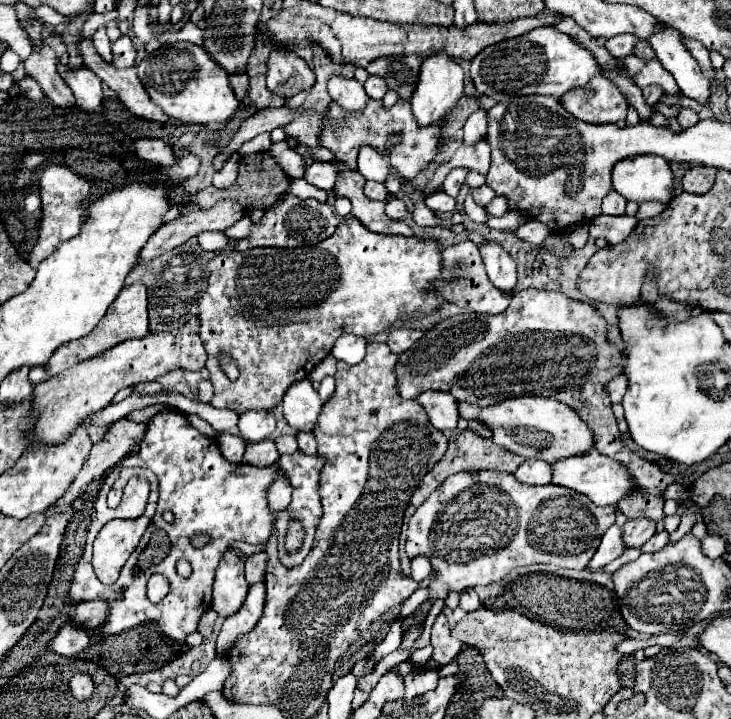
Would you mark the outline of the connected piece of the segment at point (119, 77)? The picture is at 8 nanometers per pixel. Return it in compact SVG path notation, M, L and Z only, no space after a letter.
M78 39L76 47L80 51L80 55L84 57L84 67L88 67L90 71L94 71L110 89L116 91L118 99L128 107L128 111L132 111L136 117L142 119L150 119L150 121L160 121L160 123L178 123L168 119L162 109L156 109L156 105L152 105L146 89L142 87L138 75L136 75L136 67L128 67L128 69L116 69L112 63L106 63L94 49L90 39Z

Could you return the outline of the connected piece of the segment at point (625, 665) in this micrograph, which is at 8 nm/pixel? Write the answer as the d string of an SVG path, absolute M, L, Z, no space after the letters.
M626 655L620 665L618 665L618 677L620 677L620 685L628 687L635 681L635 669L633 655Z

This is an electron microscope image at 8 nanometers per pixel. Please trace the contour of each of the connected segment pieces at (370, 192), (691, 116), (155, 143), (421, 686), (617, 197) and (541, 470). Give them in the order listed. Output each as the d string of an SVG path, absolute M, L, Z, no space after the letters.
M366 181L364 193L366 193L366 197L378 199L378 201L384 201L388 197L388 191L386 191L384 183L378 183L378 181Z
M680 109L680 113L678 113L676 119L678 119L678 123L680 123L682 129L688 129L688 127L692 127L692 125L698 123L698 115L692 109Z
M140 139L140 141L136 141L136 155L144 161L154 163L154 165L162 165L162 167L174 165L172 147L162 143L160 139Z
M434 669L428 671L416 671L404 677L404 685L406 685L406 697L404 699L412 699L418 695L424 695L426 691L434 689L438 685L438 673Z
M610 191L610 193L606 195L604 203L602 203L602 213L606 213L606 215L624 215L626 203L628 203L628 201L626 201L620 193Z
M526 459L514 473L520 483L526 485L548 485L552 481L552 467L540 459Z

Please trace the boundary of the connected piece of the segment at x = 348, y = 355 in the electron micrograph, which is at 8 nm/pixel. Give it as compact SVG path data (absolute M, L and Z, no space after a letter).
M342 335L332 349L332 355L338 361L344 361L348 365L356 365L366 355L366 341L358 335Z

